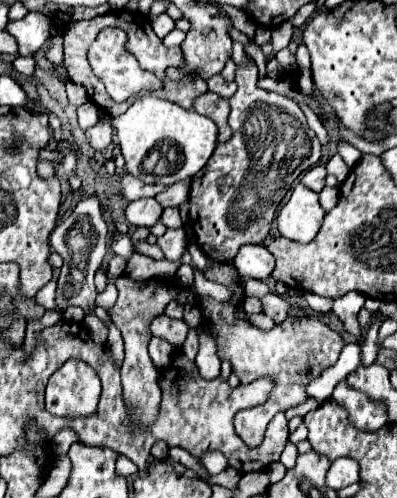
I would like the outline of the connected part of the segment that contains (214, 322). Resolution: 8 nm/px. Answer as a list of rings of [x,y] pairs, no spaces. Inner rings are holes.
[[[214,264],[210,268],[210,272],[206,272],[204,276],[208,280],[230,286],[234,292],[234,300],[228,304],[212,302],[212,300],[200,302],[200,308],[204,310],[202,312],[204,326],[208,330],[216,332],[214,340],[218,346],[218,356],[232,364],[232,370],[238,374],[242,384],[254,382],[264,376],[270,376],[274,380],[272,402],[242,410],[234,418],[236,434],[246,442],[246,446],[256,448],[264,440],[264,432],[266,432],[270,420],[274,418],[274,414],[302,404],[306,400],[304,390],[306,390],[308,382],[318,378],[322,374],[322,370],[336,364],[336,360],[344,348],[344,340],[340,338],[338,332],[334,332],[330,326],[326,326],[318,316],[310,316],[310,318],[302,318],[302,320],[288,318],[282,324],[278,324],[278,328],[272,328],[270,332],[262,332],[262,330],[254,328],[248,320],[242,318],[244,316],[244,308],[242,308],[244,306],[244,286],[242,286],[242,278],[234,266]]]

